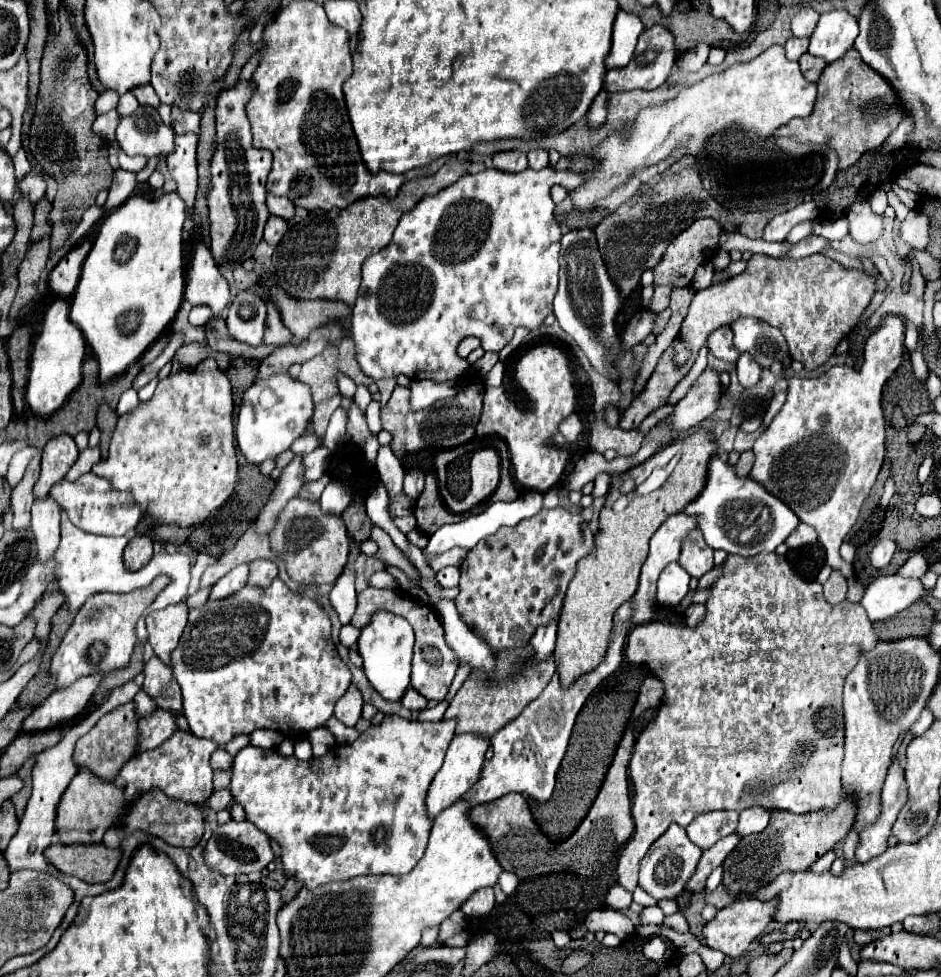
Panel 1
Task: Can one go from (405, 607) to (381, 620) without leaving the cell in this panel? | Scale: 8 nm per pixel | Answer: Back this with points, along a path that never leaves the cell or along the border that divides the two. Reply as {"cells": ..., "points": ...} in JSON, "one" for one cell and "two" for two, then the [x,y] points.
{"cells":"two","points":[[361,630],[369,622],[369,616],[380,609],[391,611],[394,615],[408,620],[415,635],[411,662],[411,686]]}

